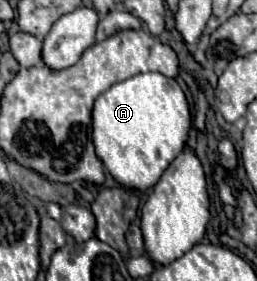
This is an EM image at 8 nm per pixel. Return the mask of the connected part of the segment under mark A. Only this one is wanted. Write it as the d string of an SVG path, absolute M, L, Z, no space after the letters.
M139 73L115 83L95 99L93 145L99 161L123 187L151 189L169 163L183 151L191 129L191 111L179 83L161 73Z

